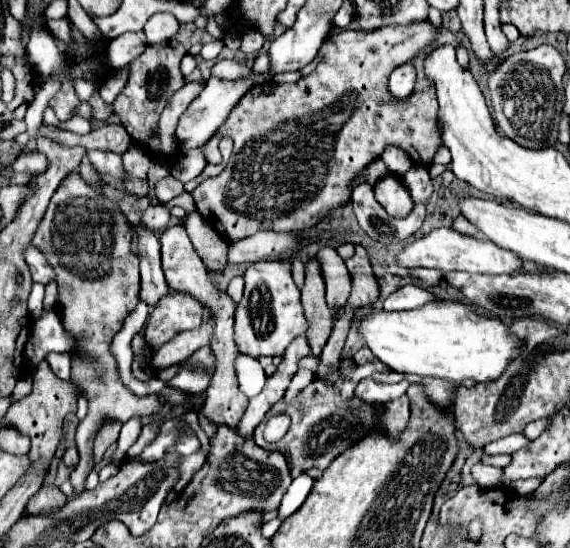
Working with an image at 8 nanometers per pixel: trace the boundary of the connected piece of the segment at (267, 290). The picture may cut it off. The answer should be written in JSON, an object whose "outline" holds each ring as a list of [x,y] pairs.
{"outline":[[[256,261],[244,271],[244,295],[236,305],[236,343],[244,355],[284,355],[286,347],[308,329],[300,305],[300,291],[292,281],[288,261]]]}

